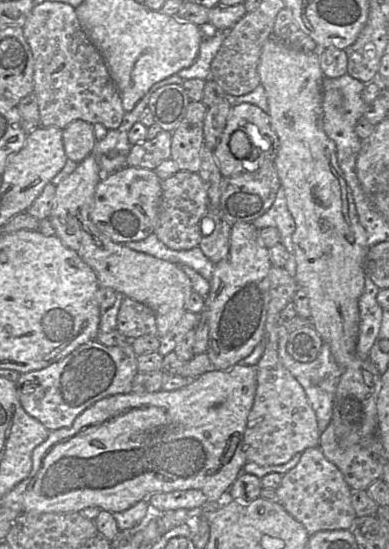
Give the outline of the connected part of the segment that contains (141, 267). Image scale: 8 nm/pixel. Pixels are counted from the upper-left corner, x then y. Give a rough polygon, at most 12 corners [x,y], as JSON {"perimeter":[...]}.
{"perimeter":[[90,154],[56,186],[55,235],[109,287],[150,307],[157,336],[193,291],[181,267],[113,242],[91,220]]}

